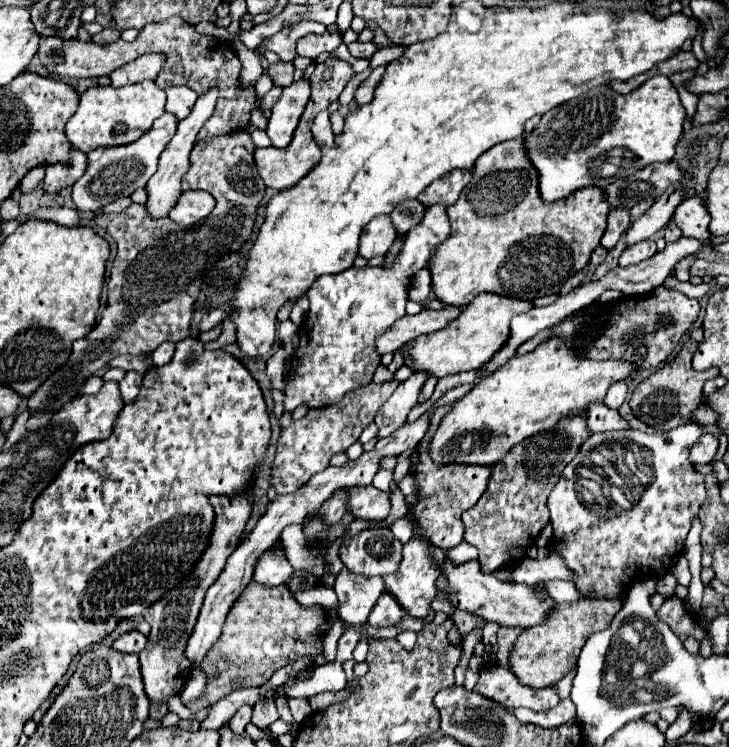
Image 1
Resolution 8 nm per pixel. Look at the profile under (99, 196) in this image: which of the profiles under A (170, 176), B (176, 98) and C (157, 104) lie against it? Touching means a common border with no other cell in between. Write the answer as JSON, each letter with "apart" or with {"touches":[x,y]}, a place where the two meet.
{"A":{"touches":[161,153]},"B":{"touches":[174,115]},"C":{"touches":[132,140]}}

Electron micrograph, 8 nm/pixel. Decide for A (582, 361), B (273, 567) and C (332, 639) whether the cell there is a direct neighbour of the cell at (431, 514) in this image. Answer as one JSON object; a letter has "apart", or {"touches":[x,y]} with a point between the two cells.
{"A":{"touches":[454,462]},"B":"apart","C":"apart"}

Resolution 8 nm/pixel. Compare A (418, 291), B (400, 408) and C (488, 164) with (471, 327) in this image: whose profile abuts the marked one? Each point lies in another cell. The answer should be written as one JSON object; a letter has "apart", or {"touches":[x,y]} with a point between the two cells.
{"A":"apart","B":{"touches":[423,370]},"C":{"touches":[500,295]}}

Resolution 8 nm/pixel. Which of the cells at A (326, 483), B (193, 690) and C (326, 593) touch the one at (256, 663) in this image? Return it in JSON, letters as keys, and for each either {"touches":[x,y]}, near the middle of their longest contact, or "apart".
{"A":{"touches":[223,623]},"B":{"touches":[205,687]},"C":{"touches":[305,605]}}

